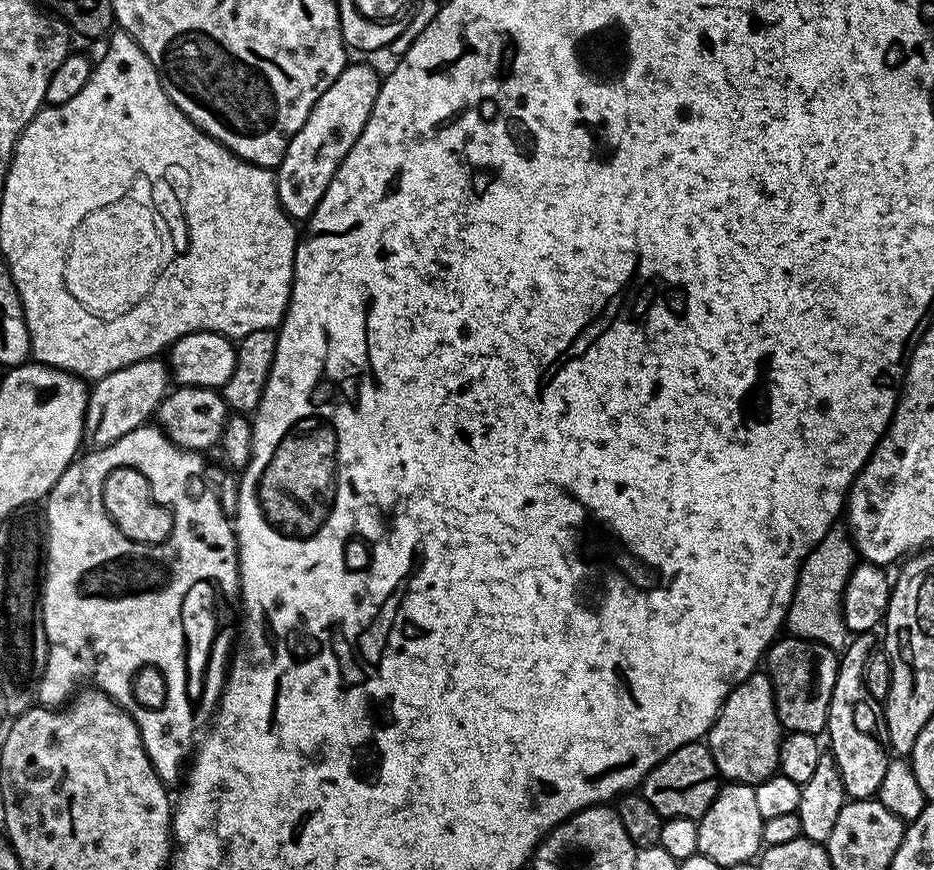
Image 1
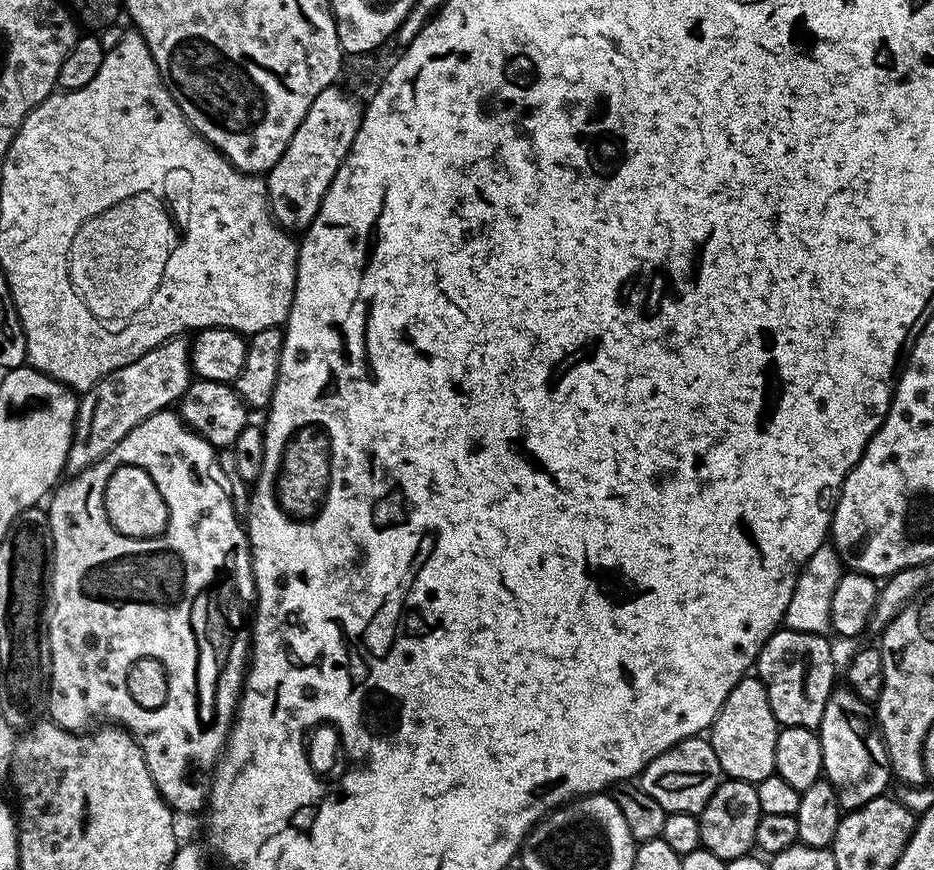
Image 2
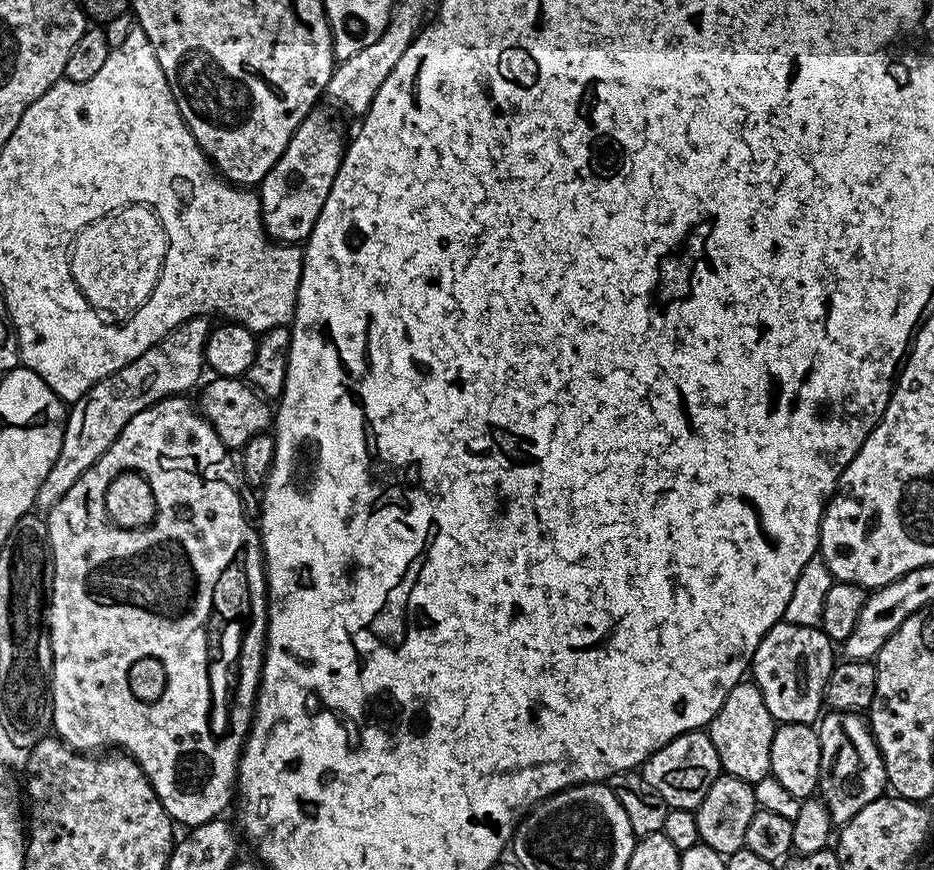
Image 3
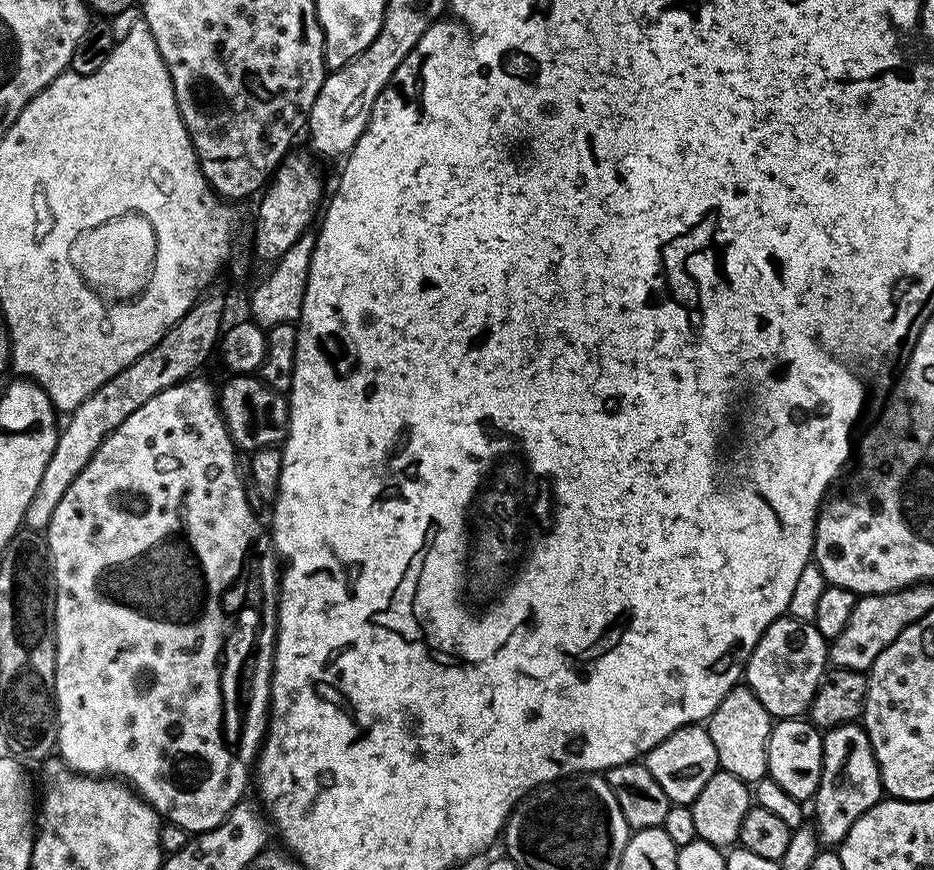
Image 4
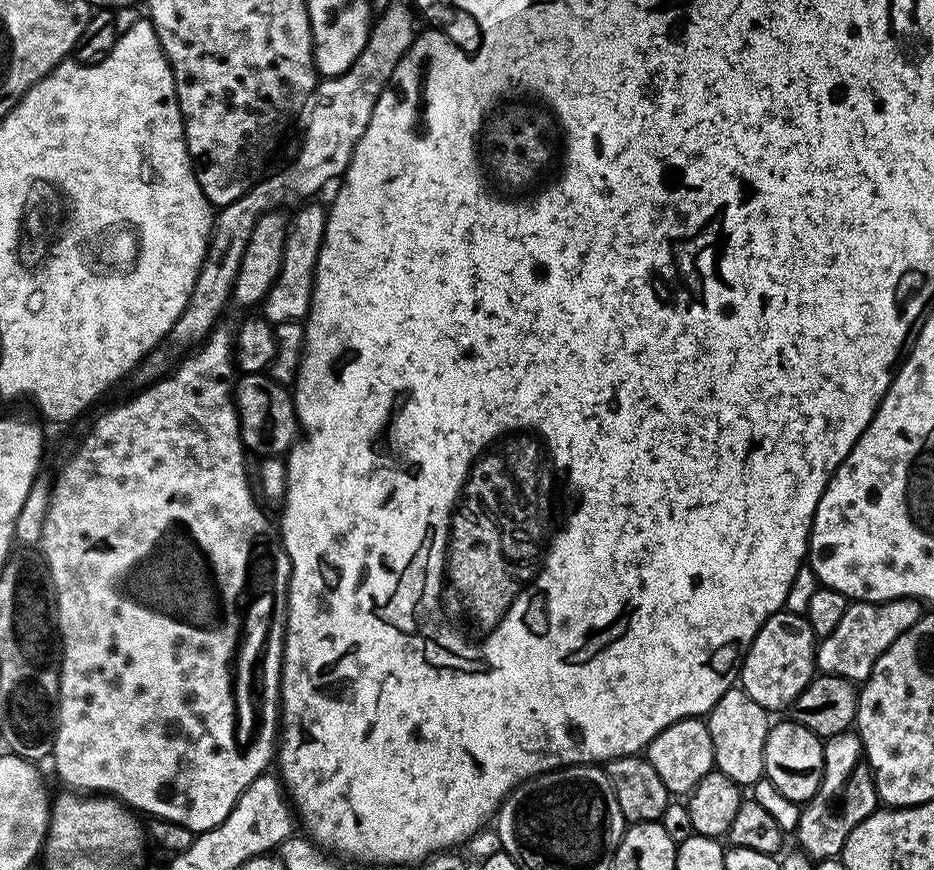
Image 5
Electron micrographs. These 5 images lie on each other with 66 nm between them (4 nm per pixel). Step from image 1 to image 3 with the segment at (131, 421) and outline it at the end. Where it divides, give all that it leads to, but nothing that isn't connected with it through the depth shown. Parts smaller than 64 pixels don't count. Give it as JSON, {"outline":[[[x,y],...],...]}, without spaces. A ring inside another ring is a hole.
{"outline":[[[195,316],[182,322],[182,326],[166,334],[162,342],[150,346],[142,358],[134,358],[134,362],[122,366],[122,370],[104,375],[102,382],[92,384],[88,393],[67,409],[62,450],[58,450],[58,458],[54,466],[50,466],[50,474],[46,474],[42,486],[38,486],[35,507],[41,513],[51,512],[62,494],[66,494],[66,490],[70,490],[70,486],[74,486],[74,482],[78,482],[78,478],[82,478],[82,474],[86,474],[86,470],[106,454],[134,414],[142,414],[142,410],[171,396],[191,393],[191,388],[201,383],[200,375],[206,372],[204,351],[212,329],[207,316]]]}

